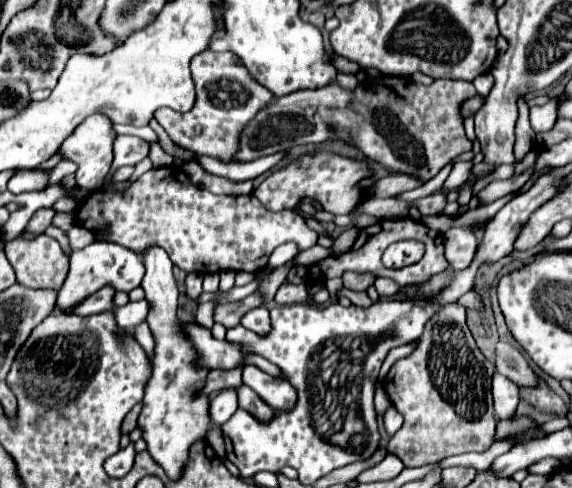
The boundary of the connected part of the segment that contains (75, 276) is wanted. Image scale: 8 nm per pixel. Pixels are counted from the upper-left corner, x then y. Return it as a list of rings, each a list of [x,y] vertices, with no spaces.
[[[95,241],[93,245],[81,251],[73,251],[69,255],[69,273],[63,287],[59,289],[57,311],[63,315],[71,315],[73,307],[77,307],[85,297],[89,297],[89,293],[95,293],[103,285],[113,285],[117,291],[129,293],[141,285],[143,275],[145,275],[145,267],[135,253],[131,253],[129,249],[123,249],[121,245]]]

